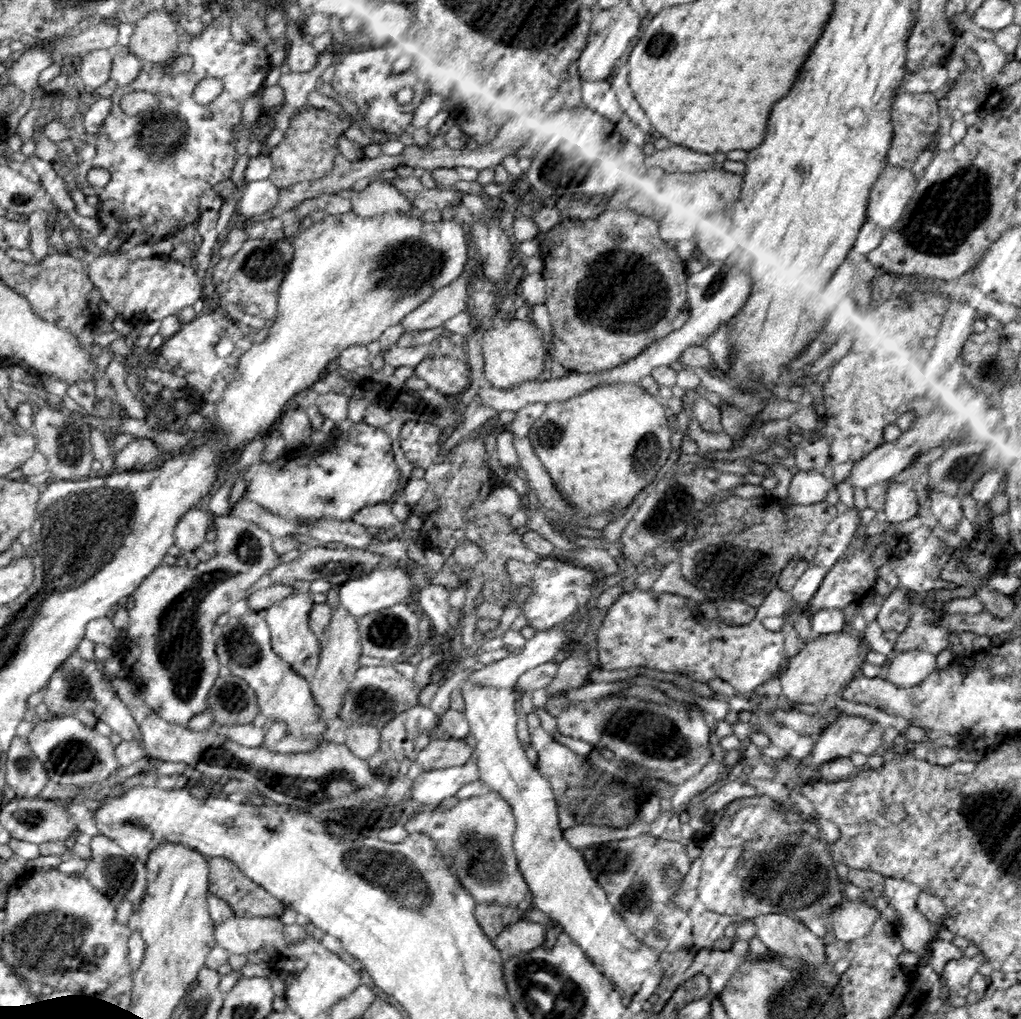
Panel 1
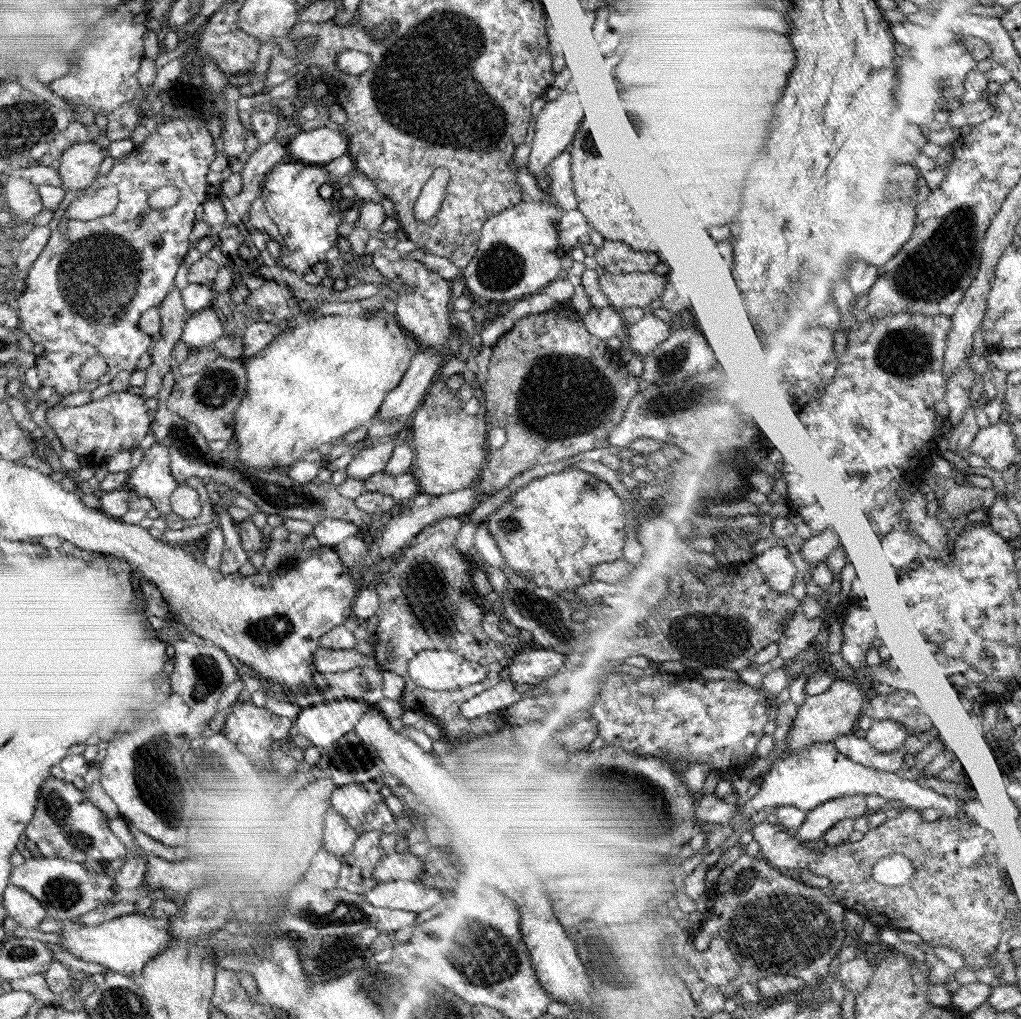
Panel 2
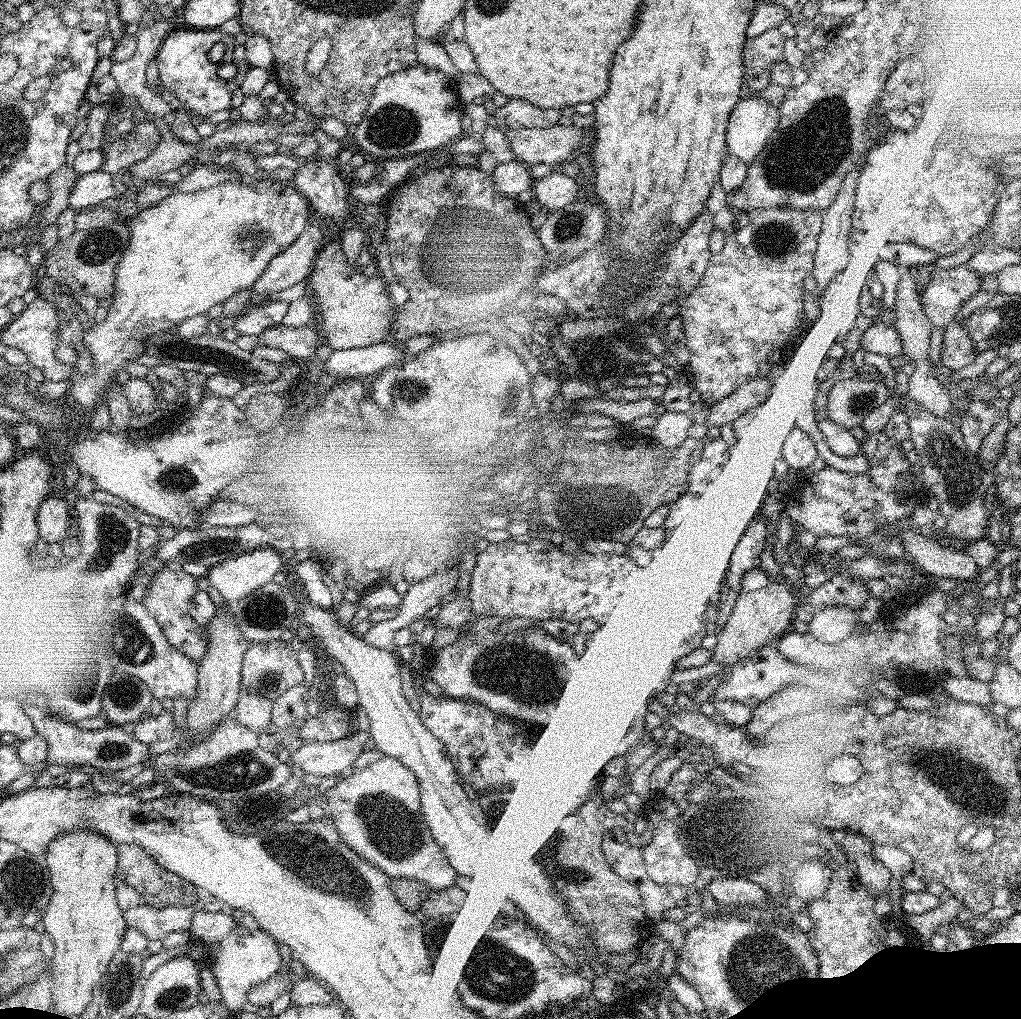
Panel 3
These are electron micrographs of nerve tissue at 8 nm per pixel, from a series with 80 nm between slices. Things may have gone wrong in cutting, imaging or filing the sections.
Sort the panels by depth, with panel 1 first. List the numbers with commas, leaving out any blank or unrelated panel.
1, 3, 2

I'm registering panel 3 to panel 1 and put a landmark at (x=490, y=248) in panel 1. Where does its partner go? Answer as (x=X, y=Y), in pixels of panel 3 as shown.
(x=327, y=213)

